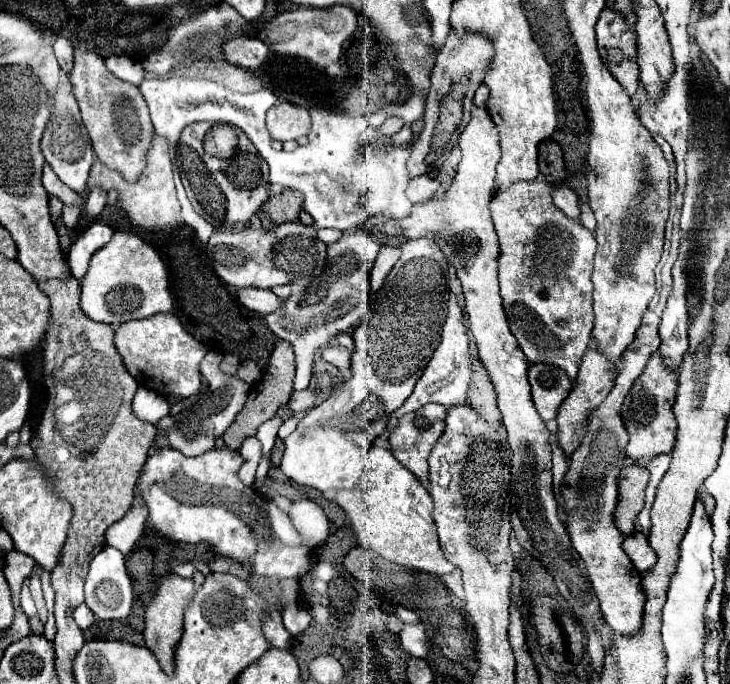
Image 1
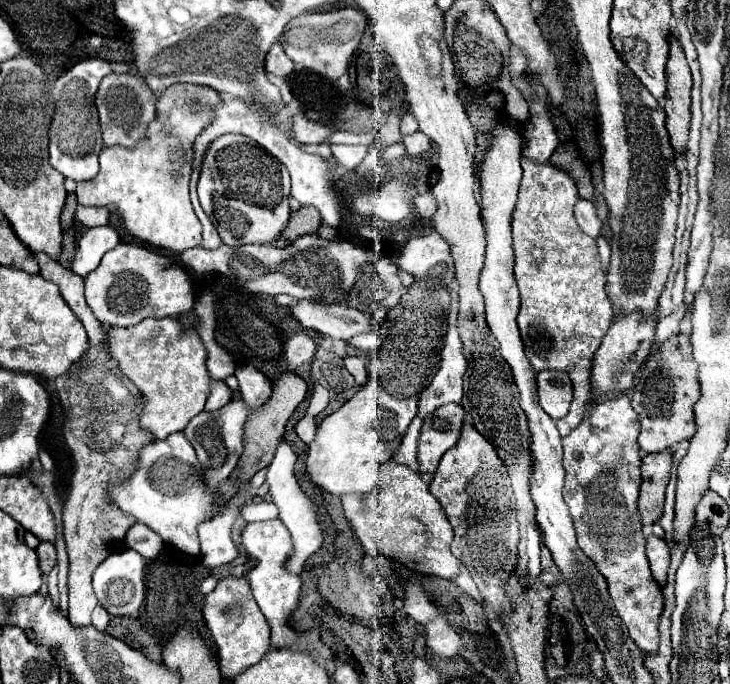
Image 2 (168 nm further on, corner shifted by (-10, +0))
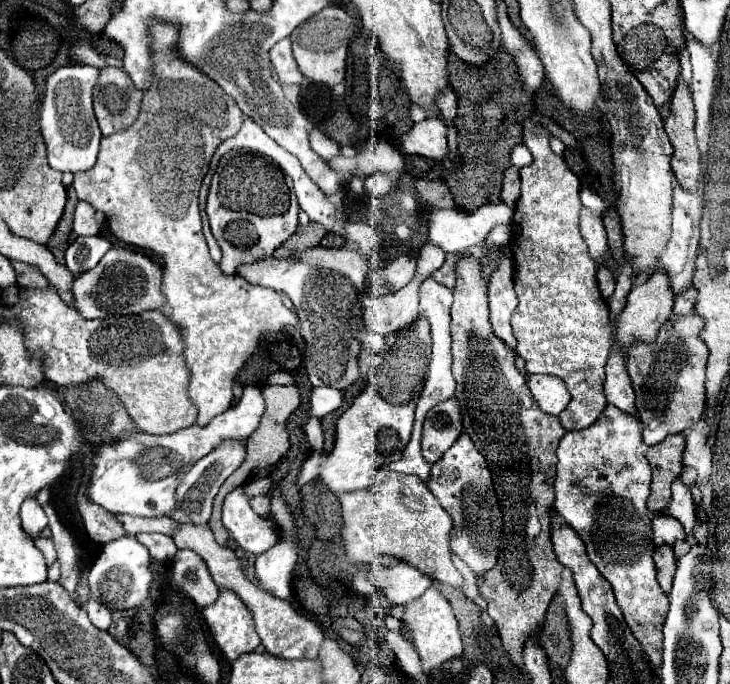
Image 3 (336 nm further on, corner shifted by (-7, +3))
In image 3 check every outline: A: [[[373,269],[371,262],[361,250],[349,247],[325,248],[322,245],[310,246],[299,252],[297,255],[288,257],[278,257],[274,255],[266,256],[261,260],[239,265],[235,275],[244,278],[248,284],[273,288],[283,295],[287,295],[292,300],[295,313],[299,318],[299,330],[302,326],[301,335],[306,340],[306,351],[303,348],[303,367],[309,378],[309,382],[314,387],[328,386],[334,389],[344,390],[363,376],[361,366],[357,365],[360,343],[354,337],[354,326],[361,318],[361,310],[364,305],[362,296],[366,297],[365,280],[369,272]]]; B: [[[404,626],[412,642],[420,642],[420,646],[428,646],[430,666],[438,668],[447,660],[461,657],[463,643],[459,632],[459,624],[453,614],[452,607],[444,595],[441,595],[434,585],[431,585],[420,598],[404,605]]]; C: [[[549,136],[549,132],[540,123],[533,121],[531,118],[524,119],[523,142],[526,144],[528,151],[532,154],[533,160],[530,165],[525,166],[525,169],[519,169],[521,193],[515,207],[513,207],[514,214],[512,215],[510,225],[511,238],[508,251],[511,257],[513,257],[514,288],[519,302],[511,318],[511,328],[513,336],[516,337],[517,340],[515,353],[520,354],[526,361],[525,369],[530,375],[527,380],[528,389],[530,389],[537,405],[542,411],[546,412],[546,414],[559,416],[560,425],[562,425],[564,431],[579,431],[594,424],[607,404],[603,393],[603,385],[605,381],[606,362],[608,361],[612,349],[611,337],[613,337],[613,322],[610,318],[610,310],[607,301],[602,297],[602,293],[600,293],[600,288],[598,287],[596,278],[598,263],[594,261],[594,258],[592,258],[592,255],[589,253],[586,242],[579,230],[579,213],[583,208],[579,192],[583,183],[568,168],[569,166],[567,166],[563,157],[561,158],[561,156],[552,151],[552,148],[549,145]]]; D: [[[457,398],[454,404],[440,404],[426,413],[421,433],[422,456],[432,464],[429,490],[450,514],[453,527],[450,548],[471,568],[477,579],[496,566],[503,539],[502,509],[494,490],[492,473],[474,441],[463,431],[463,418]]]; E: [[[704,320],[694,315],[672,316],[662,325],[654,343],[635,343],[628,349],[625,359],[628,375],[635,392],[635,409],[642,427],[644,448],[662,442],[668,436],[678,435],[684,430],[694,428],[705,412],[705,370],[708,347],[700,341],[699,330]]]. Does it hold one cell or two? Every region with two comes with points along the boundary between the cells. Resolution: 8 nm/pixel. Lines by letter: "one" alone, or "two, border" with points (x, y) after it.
A: one
B: one
C: two, border (530, 375), (539, 372), (553, 374), (558, 376), (565, 384), (570, 398), (559, 415)
D: two, border (463, 431), (447, 448), (432, 464)
E: one

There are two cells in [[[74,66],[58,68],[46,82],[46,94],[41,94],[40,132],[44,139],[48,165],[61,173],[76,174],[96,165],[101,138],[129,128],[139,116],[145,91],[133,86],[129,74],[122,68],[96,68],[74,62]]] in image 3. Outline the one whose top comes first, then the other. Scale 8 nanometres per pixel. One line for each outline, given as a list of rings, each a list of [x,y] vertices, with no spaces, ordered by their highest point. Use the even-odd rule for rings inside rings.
[[[74,62],[74,66],[58,68],[46,82],[46,94],[41,94],[40,132],[44,139],[48,165],[61,173],[76,174],[91,170],[96,165],[102,133],[93,109],[93,88],[98,83],[100,69]]]
[[[106,66],[100,69],[98,83],[93,88],[93,109],[103,137],[129,128],[138,119],[144,93],[145,91],[133,86],[123,67]]]

